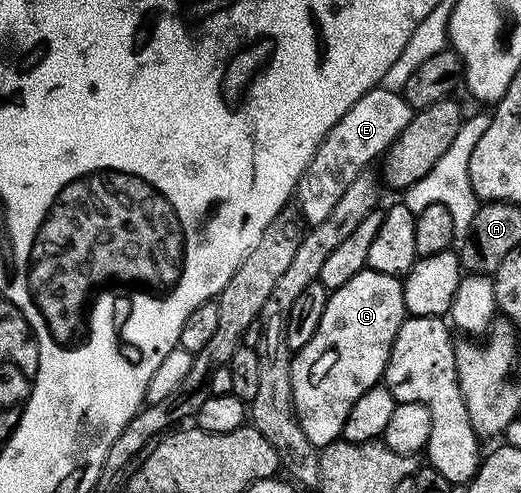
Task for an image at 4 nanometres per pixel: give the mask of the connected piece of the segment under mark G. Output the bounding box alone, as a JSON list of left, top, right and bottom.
[292,266,405,448]

